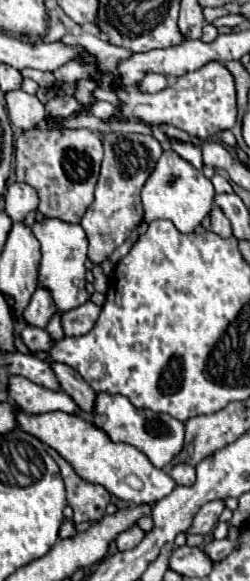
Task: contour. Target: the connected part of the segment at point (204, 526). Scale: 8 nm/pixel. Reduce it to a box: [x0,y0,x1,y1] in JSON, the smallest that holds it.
[188,500,224,534]

